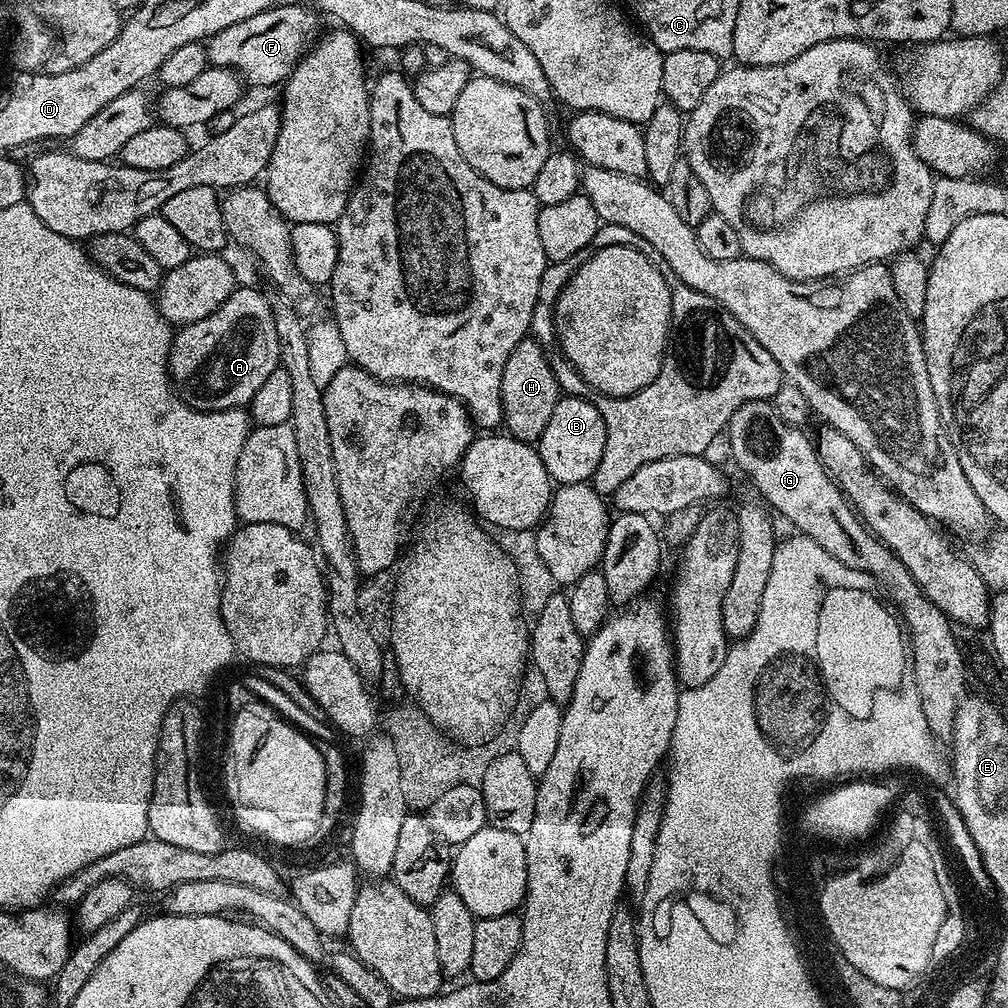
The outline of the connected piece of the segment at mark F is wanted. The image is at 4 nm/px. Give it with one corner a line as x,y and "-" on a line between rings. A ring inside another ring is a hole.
283,4
254,14
254,18
234,22
234,26
226,26
224,30
207,37
209,65
213,68
229,68
252,84
283,85
293,68
300,63
307,32
316,28
316,20
308,16
307,7
304,9
300,4

